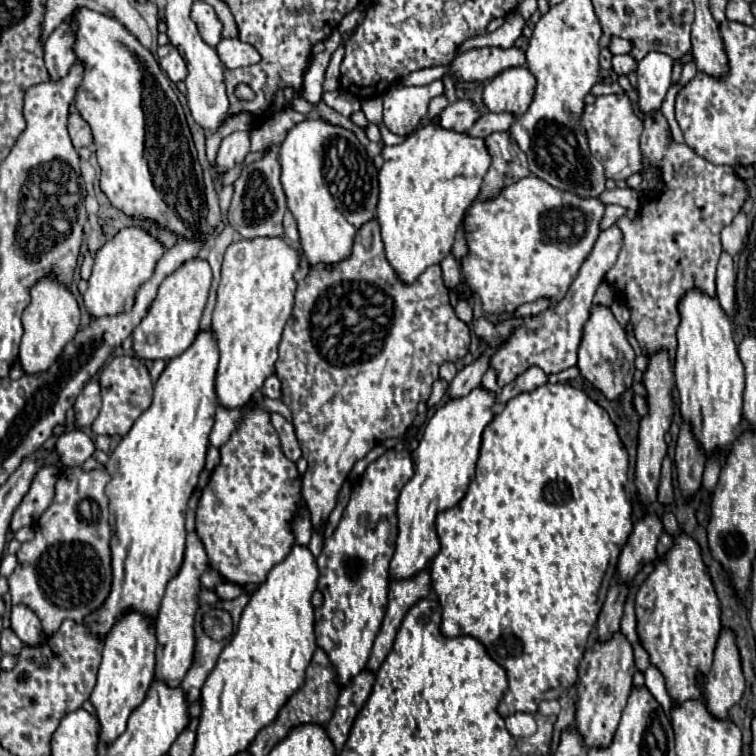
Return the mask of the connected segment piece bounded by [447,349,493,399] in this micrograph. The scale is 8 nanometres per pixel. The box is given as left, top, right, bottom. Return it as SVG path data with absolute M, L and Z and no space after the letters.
M485 349L481 357L477 357L477 361L473 361L471 365L467 365L463 371L455 375L455 379L449 383L449 389L447 389L449 399L459 399L461 395L469 395L469 391L473 391L473 387L481 383L481 377L489 367L491 353L493 353L491 349Z

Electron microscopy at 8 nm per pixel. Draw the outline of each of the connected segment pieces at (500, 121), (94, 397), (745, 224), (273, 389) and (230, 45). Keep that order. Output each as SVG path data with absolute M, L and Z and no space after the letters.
M483 113L481 119L477 119L477 123L467 131L467 135L485 139L495 131L507 131L513 121L515 117L509 113Z
M95 377L83 387L83 391L79 393L73 409L75 409L75 419L77 419L79 429L85 429L95 421L95 417L99 415L99 409L101 409L99 383L97 383Z
M739 213L731 225L723 227L721 231L721 243L723 243L723 251L729 255L737 255L743 249L745 240L749 232L749 221L745 217L745 213Z
M275 375L267 377L267 381L263 383L261 391L263 391L263 395L269 397L269 399L279 399L279 397L281 397L281 381L279 381Z
M221 39L215 49L221 57L221 63L227 69L247 67L247 65L253 65L253 63L261 61L261 55L249 43L243 43L239 39Z

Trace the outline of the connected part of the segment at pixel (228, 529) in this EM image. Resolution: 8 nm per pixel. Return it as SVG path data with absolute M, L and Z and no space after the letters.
M257 405L247 407L247 413L239 421L229 441L219 447L221 461L213 469L197 507L197 535L205 545L209 567L217 571L223 581L241 587L247 583L263 583L273 565L281 563L281 559L289 555L289 551L295 547L291 525L303 507L301 475L295 463L289 461L281 451L281 439L277 439L277 431L269 423L271 413L259 409Z

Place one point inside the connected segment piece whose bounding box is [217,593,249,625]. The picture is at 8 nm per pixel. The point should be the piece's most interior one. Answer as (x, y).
(234, 608)

